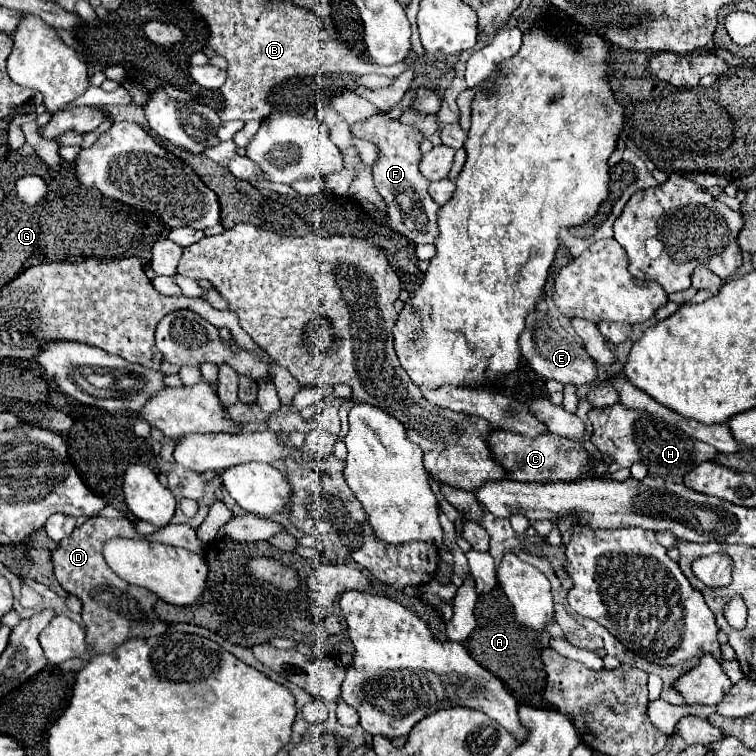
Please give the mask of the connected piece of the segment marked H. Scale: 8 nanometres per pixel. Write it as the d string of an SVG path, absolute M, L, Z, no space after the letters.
M616 403L612 407L602 407L602 409L592 409L588 413L594 433L592 433L592 443L602 455L612 455L614 461L608 465L608 473L614 473L622 467L632 467L634 463L644 463L650 471L650 475L672 479L676 483L684 481L684 475L704 463L704 461L714 461L718 451L698 439L692 439L684 435L680 429L672 427L670 423L664 423L662 419L652 417L648 411L642 409L628 409L622 403Z

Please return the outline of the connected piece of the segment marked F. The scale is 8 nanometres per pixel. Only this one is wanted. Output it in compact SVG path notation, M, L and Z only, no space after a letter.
M376 113L360 123L354 123L350 129L356 137L368 139L378 147L378 157L372 165L372 175L376 191L386 201L390 227L400 231L414 243L434 243L438 235L438 205L428 195L428 179L418 171L418 163L422 157L418 145L424 135L414 125L404 125L398 119L388 119L384 113Z

